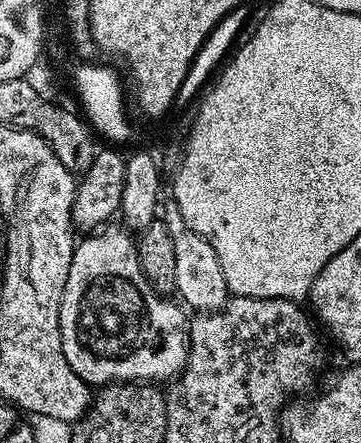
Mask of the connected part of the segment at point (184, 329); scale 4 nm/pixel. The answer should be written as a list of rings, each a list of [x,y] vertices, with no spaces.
[[[105,225],[86,234],[85,240],[74,246],[59,309],[63,357],[67,357],[67,365],[79,373],[81,380],[90,385],[176,380],[189,359],[190,320],[185,319],[186,308],[180,302],[172,303],[172,298],[153,287],[139,259],[137,239],[124,226],[113,226]]]

